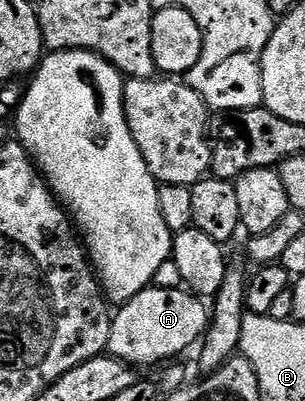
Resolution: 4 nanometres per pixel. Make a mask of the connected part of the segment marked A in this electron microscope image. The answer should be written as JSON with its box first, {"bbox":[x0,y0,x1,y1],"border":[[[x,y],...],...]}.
{"bbox":[108,287,208,367],"border":[[[151,287],[140,291],[140,295],[127,301],[113,314],[108,353],[135,367],[154,365],[157,361],[166,363],[177,358],[174,356],[184,352],[189,345],[197,346],[207,328],[208,305],[205,300],[199,299],[185,288]]]}

